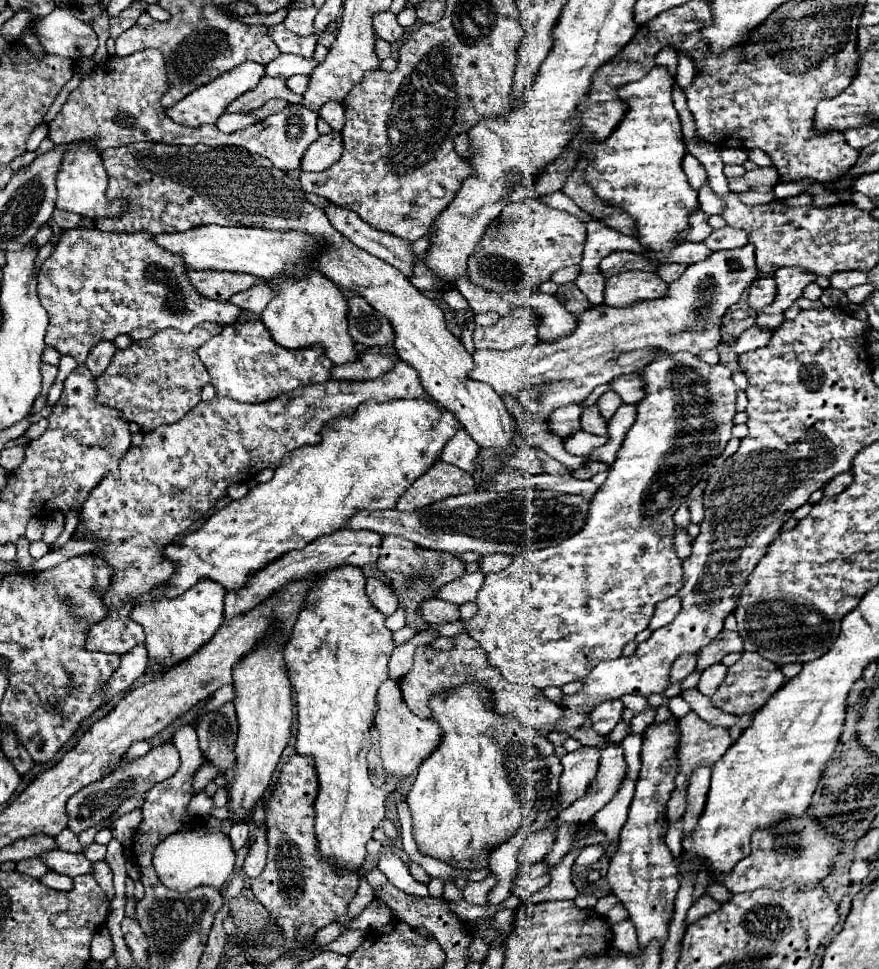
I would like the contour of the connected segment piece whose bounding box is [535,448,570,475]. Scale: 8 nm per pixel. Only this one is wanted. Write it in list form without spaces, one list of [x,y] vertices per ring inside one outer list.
[[[536,448],[535,454],[543,464],[544,468],[547,470],[547,473],[560,475],[570,473],[569,469],[565,465],[561,464],[553,458],[551,459],[551,457],[548,456],[542,449]]]

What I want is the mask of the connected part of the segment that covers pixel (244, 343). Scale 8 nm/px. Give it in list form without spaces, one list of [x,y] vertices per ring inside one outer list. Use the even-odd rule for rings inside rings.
[[[260,319],[224,325],[220,335],[214,335],[198,349],[198,355],[216,387],[216,397],[228,397],[240,403],[266,403],[300,387],[324,383],[330,379],[332,369],[332,361],[324,355],[324,347],[278,347]]]

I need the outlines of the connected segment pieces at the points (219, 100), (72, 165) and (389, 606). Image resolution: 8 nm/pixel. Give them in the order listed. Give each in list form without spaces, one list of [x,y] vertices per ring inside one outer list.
[[[244,63],[244,65],[238,65],[234,67],[232,71],[228,71],[226,75],[220,75],[220,79],[214,79],[210,83],[206,83],[204,87],[198,87],[196,91],[192,91],[188,97],[184,97],[182,101],[178,101],[176,105],[168,107],[166,109],[166,115],[180,123],[180,125],[186,125],[186,127],[198,127],[198,125],[204,125],[204,123],[216,123],[216,119],[224,113],[226,105],[230,101],[234,101],[238,95],[242,95],[244,91],[250,91],[258,85],[258,81],[264,77],[264,65],[260,63]]]
[[[78,145],[78,147],[70,149],[70,151],[64,155],[64,163],[60,165],[56,187],[58,187],[56,209],[70,211],[70,213],[76,213],[76,215],[82,215],[82,217],[90,217],[90,219],[118,217],[118,215],[124,213],[122,199],[112,199],[112,201],[108,201],[108,197],[106,197],[108,175],[106,175],[106,171],[104,171],[100,153],[94,151],[94,149],[90,149],[90,147]]]
[[[368,577],[366,581],[366,595],[370,597],[372,605],[382,611],[386,617],[392,615],[392,611],[396,611],[398,601],[392,593],[392,587],[388,587],[388,583],[380,581],[378,577]]]

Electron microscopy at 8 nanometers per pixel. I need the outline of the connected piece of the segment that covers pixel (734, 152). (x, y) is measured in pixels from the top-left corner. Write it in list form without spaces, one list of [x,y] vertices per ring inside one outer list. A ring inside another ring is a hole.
[[[725,147],[721,149],[720,155],[725,165],[742,165],[748,160],[747,151],[744,151],[744,149]]]

